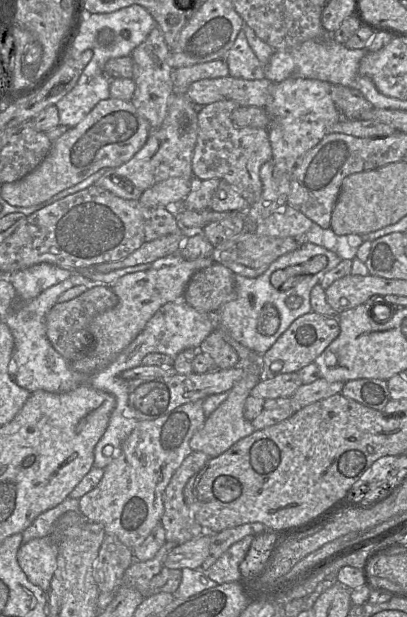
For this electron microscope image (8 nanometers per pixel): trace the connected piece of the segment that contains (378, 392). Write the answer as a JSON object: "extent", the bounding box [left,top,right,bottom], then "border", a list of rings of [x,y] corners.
{"extent":[341,379,390,412],"border":[[[357,379],[344,383],[341,394],[366,407],[382,412],[390,400],[387,381],[380,379]]]}

